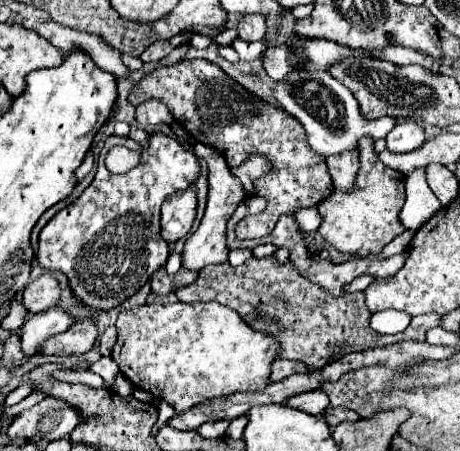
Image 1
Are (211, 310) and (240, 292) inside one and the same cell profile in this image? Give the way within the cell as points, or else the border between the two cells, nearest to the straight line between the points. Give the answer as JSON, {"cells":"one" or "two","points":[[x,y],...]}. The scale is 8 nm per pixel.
{"cells":"two","points":[[179,300],[182,303],[189,304],[196,304],[198,301],[218,301],[218,303],[226,307],[235,309],[252,329],[263,331],[272,337]]}

